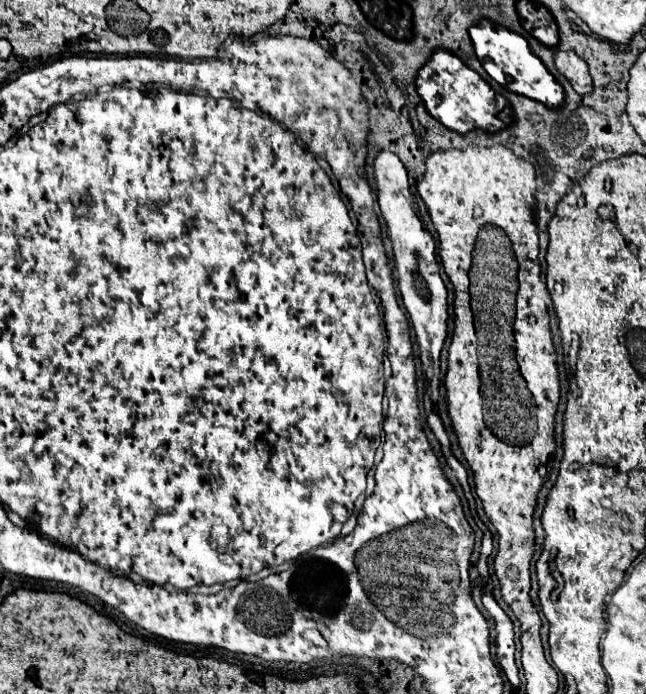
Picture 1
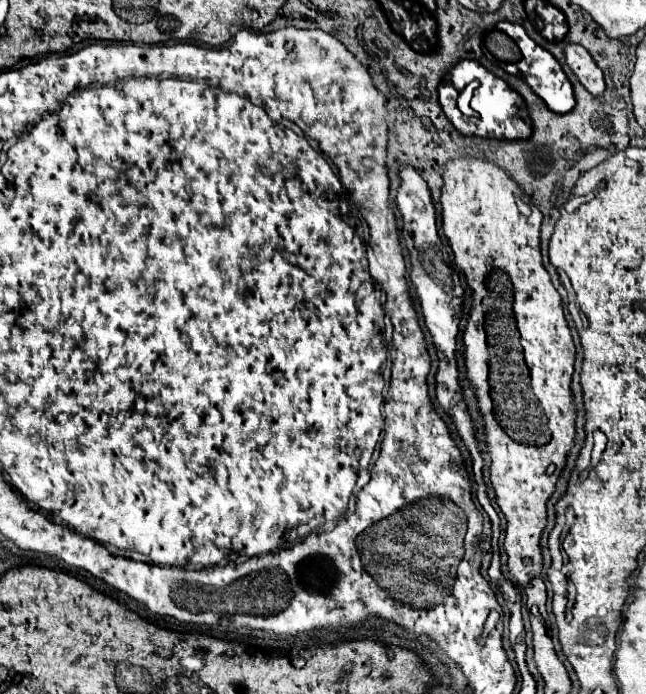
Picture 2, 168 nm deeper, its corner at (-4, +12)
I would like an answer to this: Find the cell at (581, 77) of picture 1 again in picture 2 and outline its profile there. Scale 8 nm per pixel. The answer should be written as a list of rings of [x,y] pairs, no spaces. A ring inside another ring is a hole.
[[[567,42],[565,44],[565,58],[567,58],[567,66],[575,72],[575,76],[579,78],[579,82],[591,94],[595,94],[595,96],[603,94],[603,90],[605,90],[603,72],[599,70],[599,66],[591,58],[591,54],[581,44]]]

